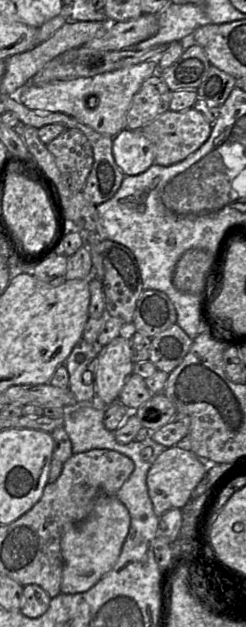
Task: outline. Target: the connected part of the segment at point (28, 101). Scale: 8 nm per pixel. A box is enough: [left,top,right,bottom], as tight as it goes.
[18,59,158,137]

